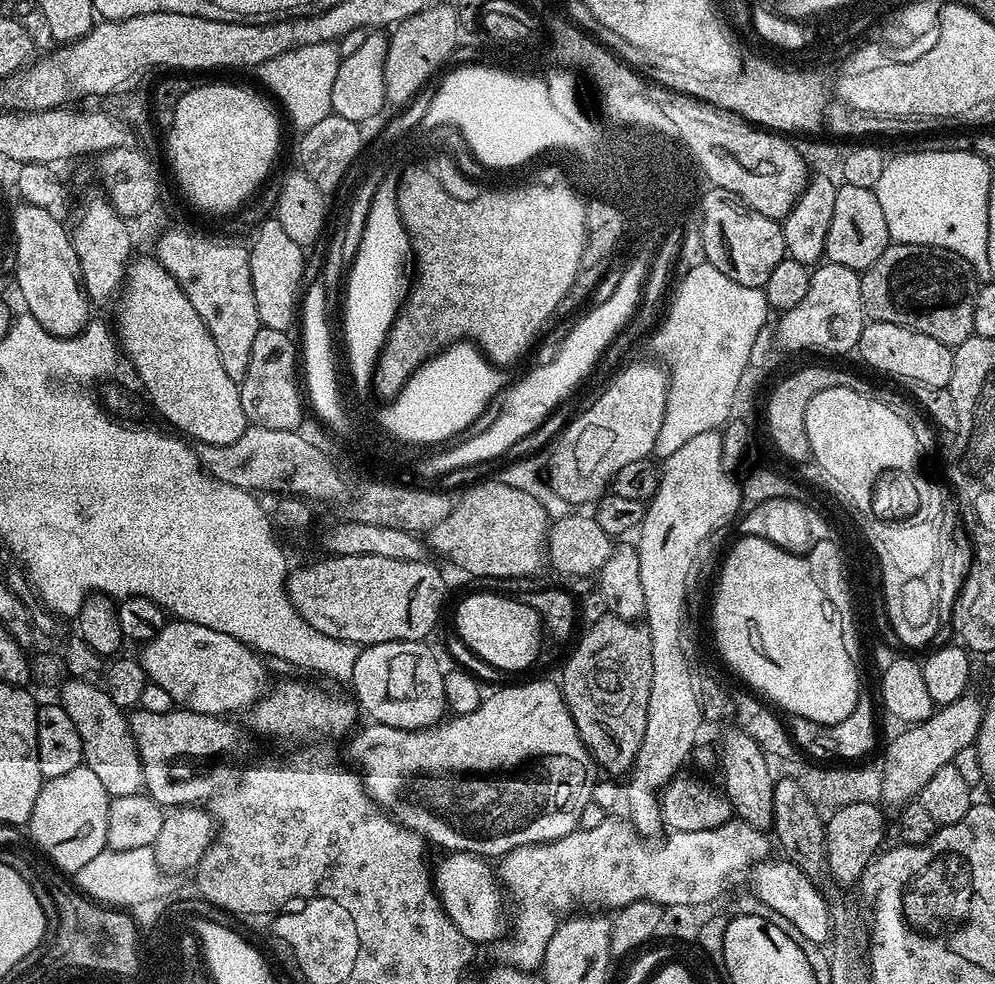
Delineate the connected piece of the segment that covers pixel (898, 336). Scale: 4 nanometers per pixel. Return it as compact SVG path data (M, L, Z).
M894 322L865 323L858 353L876 372L885 372L888 376L897 376L900 380L908 380L912 384L925 384L935 388L947 388L950 374L954 374L953 349L947 348L938 338L930 338L930 334L922 334L918 330L910 330L906 326L898 326Z

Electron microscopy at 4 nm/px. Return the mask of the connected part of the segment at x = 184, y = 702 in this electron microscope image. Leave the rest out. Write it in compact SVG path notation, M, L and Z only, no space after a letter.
M169 619L163 630L139 651L138 659L149 681L162 686L162 690L168 691L170 698L174 698L176 705L188 712L228 718L233 715L231 712L243 713L251 709L253 704L266 695L270 687L268 668L263 664L265 661L253 649L238 642L238 638L230 638L230 634L222 634L222 630L210 630L210 626L198 626L198 622Z

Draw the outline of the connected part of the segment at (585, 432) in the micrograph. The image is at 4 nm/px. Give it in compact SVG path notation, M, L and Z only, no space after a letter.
M659 363L632 364L620 368L608 381L608 389L581 414L568 424L568 429L560 436L556 449L551 449L551 460L546 473L547 480L554 490L575 506L591 505L609 491L622 466L630 462L647 460L656 451L658 430L662 430L662 418L666 414L668 397L668 374Z

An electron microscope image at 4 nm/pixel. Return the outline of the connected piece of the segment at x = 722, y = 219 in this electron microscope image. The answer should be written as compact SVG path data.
M708 188L699 201L698 215L708 263L722 270L726 278L734 278L734 282L742 282L742 286L763 288L774 266L786 259L781 221L758 214L758 210L741 202L733 192L724 188Z

